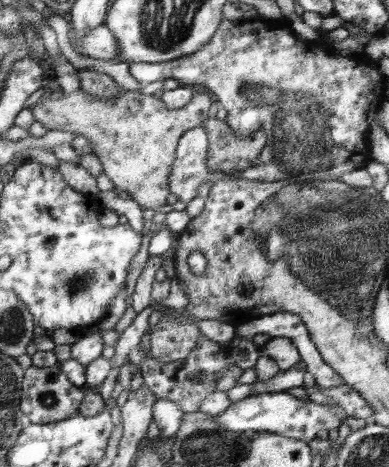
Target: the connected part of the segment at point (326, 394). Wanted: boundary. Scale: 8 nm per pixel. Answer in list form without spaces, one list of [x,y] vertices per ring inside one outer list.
[[[305,384],[302,387],[306,390],[310,401],[320,404],[337,404],[349,416],[353,416],[354,418],[364,418],[370,421],[370,417],[373,415],[372,407],[351,386],[344,384],[332,388],[324,388],[317,384],[312,386]]]

